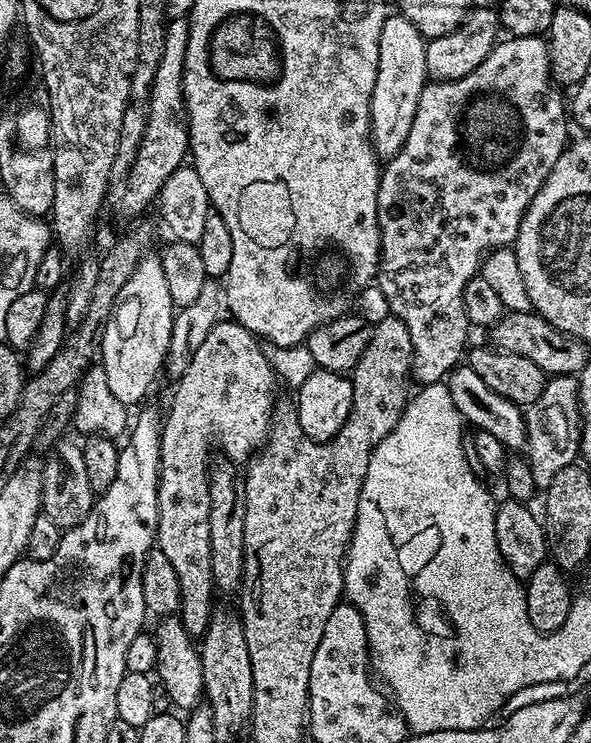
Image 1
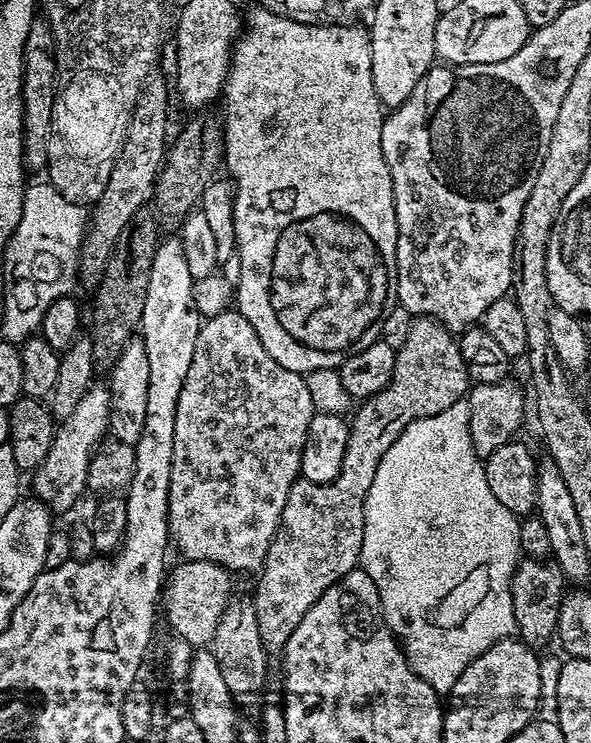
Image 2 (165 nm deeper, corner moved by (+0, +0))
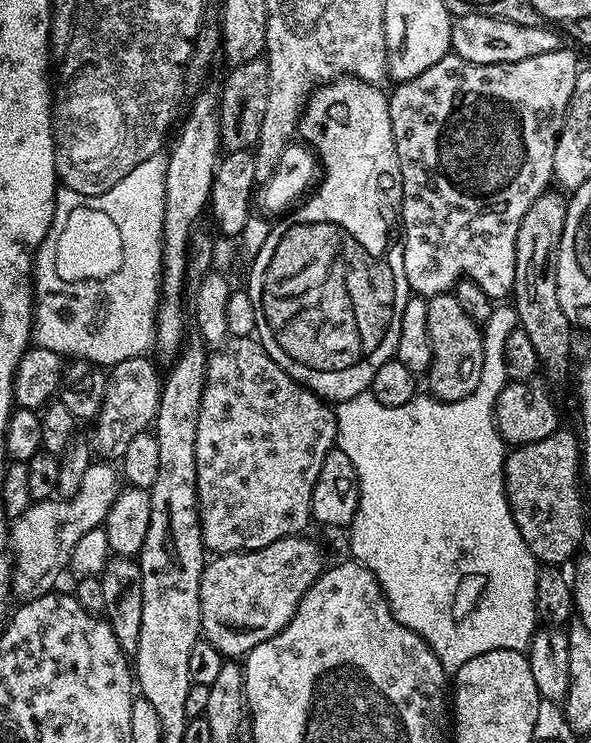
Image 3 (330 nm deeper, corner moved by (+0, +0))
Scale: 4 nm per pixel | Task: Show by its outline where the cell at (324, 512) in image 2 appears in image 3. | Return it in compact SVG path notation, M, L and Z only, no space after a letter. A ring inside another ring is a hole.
M445 294L433 296L428 300L426 310L426 326L430 330L430 346L432 347L432 361L426 373L428 379L427 391L437 400L461 400L466 398L478 386L478 378L482 378L482 358L484 357L484 333L481 325L458 306L455 295Z

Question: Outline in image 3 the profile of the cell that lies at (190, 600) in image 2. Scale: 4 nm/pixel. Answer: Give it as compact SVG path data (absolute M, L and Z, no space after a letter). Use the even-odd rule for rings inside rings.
M304 534L287 536L278 542L270 542L270 546L266 546L265 548L250 550L249 552L225 552L217 555L215 558L209 559L207 563L205 563L202 582L200 583L200 631L203 639L209 640L225 658L243 658L247 656L250 650L254 650L254 646L258 646L262 642L274 638L274 634L281 632L290 622L290 618L294 618L294 614L298 610L298 606L302 602L306 590L310 590L313 582L319 580L321 572L323 572L326 567L323 550L320 549L314 541L307 540L306 537L307 535Z

